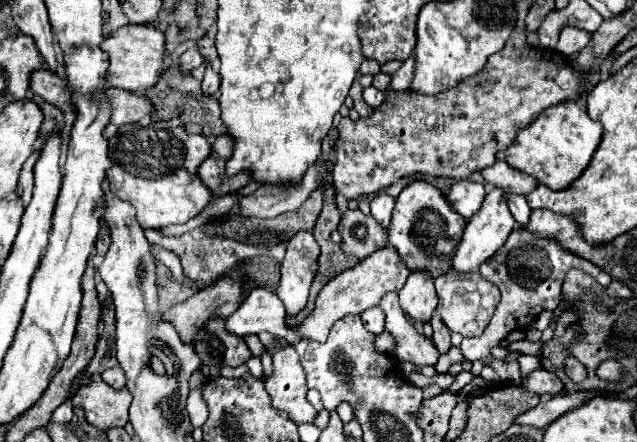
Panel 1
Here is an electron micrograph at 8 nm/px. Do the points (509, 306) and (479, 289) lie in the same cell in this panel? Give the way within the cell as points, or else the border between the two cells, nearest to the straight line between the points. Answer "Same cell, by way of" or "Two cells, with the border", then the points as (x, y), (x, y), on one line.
Two cells, with the border (464, 337), (480, 336), (489, 325), (500, 302), (500, 290), (497, 288), (497, 285), (487, 282), (478, 273)

